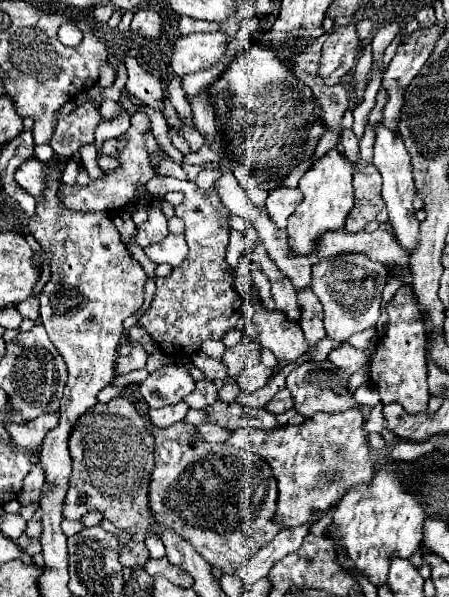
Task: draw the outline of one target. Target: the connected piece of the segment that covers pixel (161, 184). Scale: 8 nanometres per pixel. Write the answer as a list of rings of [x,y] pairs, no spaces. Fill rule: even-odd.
[[[155,176],[146,186],[152,195],[165,195],[170,191],[185,194],[183,202],[175,208],[175,216],[185,220],[185,238],[189,244],[189,254],[179,268],[173,268],[171,276],[157,278],[157,290],[151,308],[139,320],[141,326],[151,334],[151,338],[167,348],[167,354],[195,354],[203,340],[221,340],[223,334],[237,326],[239,310],[247,304],[233,290],[233,274],[225,262],[227,242],[231,234],[229,210],[221,204],[215,188],[199,192],[197,184],[187,184],[183,180],[167,176]]]

